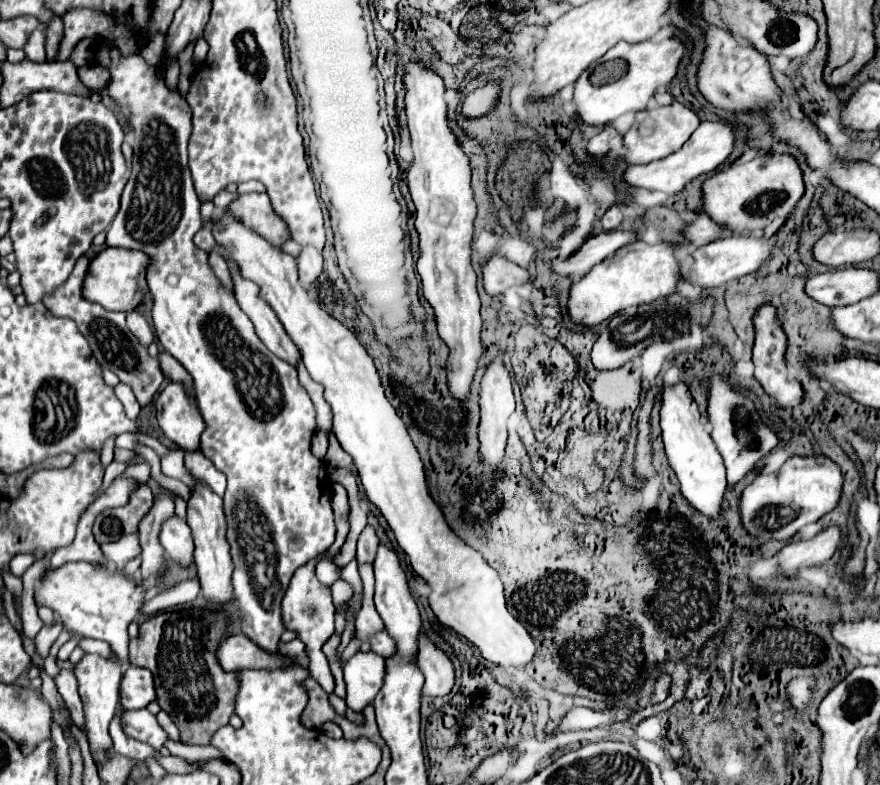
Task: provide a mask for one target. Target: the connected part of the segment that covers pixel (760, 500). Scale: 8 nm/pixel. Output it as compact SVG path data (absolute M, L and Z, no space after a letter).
M792 456L774 474L760 474L742 494L742 524L756 538L790 540L802 526L818 522L840 502L844 476L836 462L818 456Z

